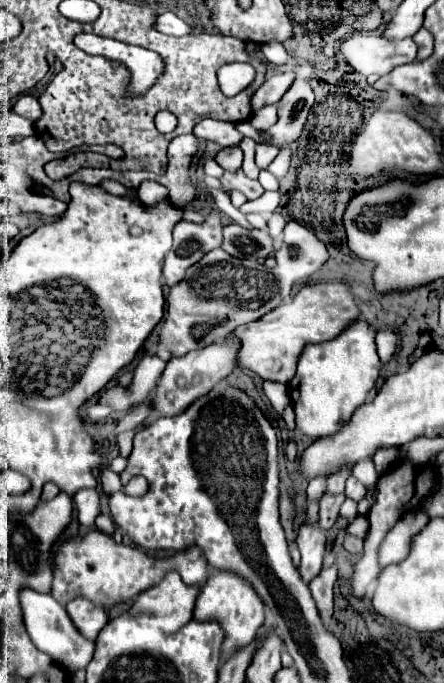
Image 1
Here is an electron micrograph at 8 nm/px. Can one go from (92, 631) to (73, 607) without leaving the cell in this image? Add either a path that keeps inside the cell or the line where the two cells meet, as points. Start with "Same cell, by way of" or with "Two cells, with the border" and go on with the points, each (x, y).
Same cell, by way of (82, 624)

